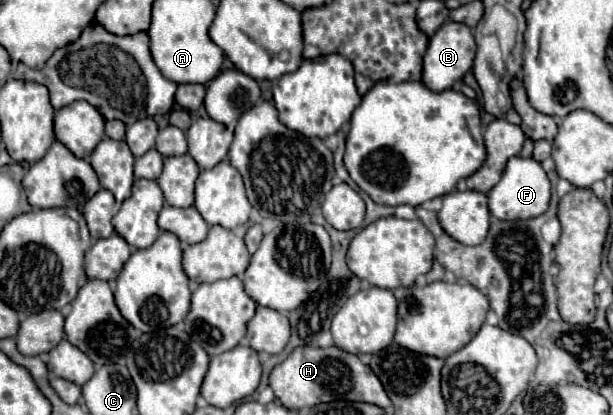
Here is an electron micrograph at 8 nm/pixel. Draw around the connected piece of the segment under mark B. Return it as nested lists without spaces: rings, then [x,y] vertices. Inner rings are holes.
[[[444,22],[444,26],[440,26],[440,30],[436,30],[436,34],[430,38],[430,44],[424,56],[422,82],[430,90],[448,90],[456,82],[460,82],[464,74],[472,68],[474,56],[476,56],[476,42],[474,42],[472,30],[460,22]]]

